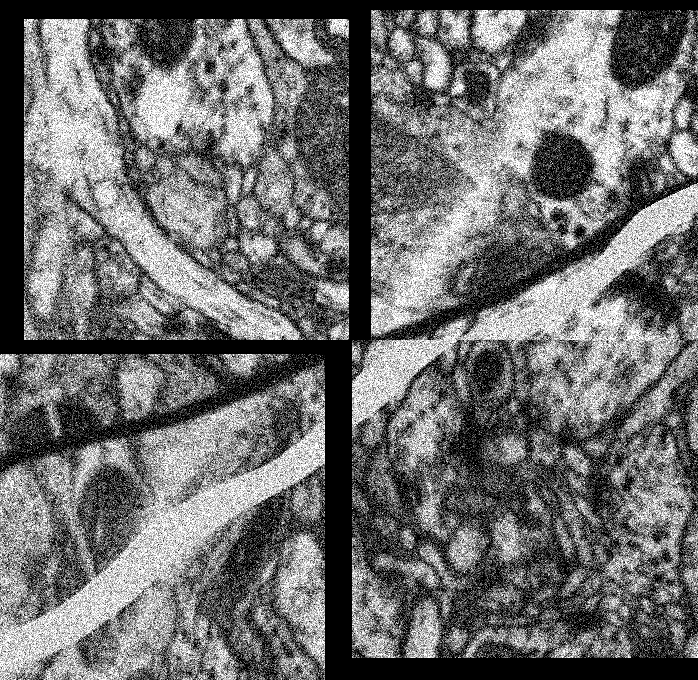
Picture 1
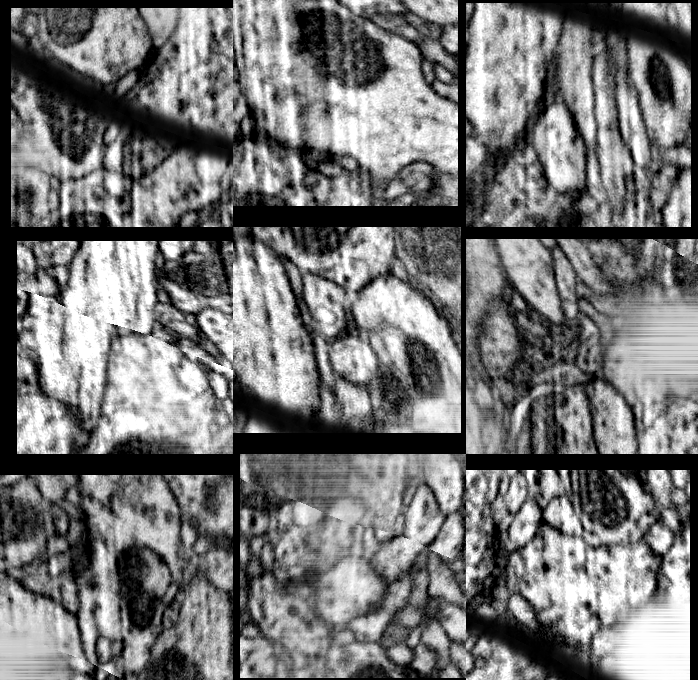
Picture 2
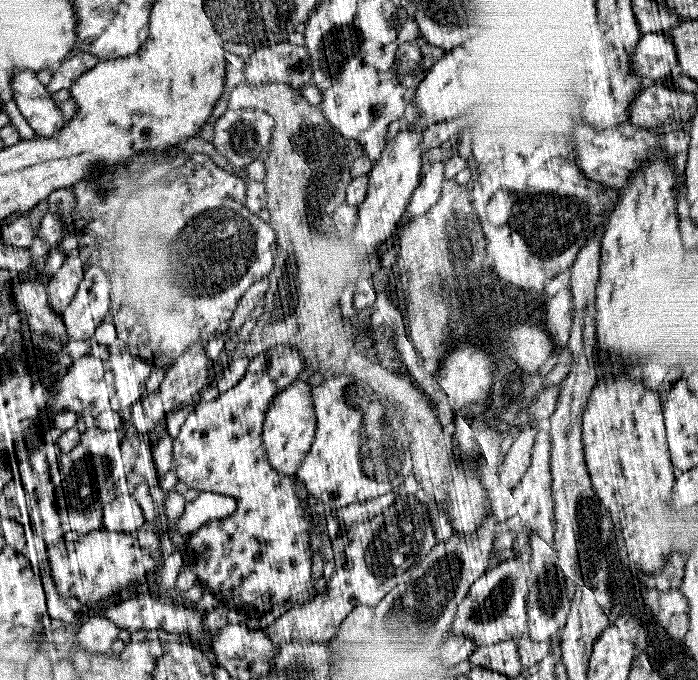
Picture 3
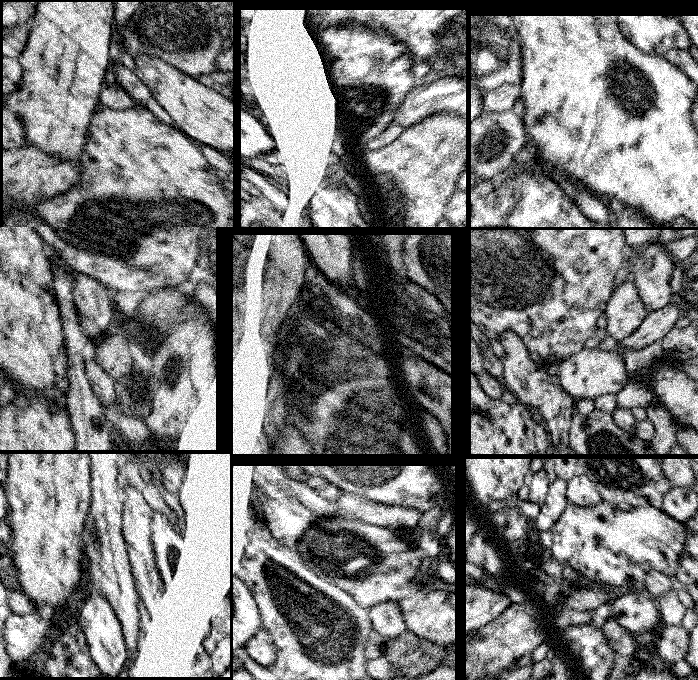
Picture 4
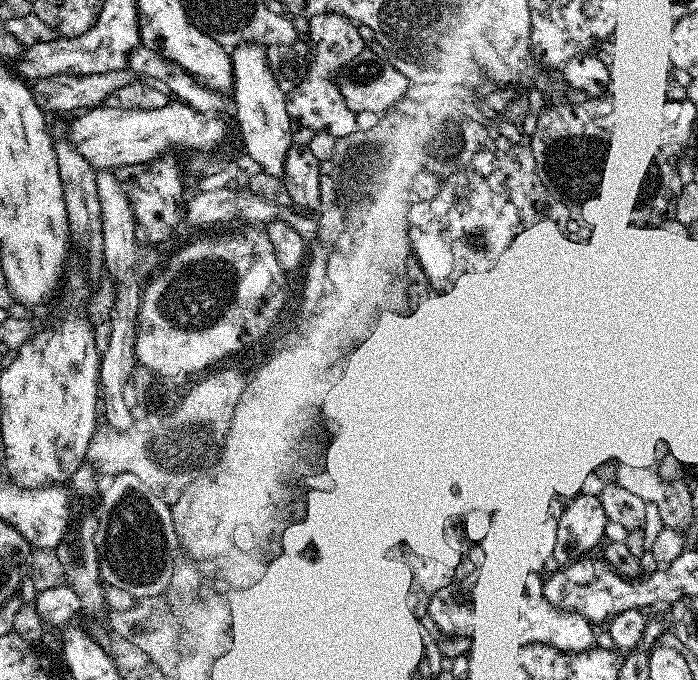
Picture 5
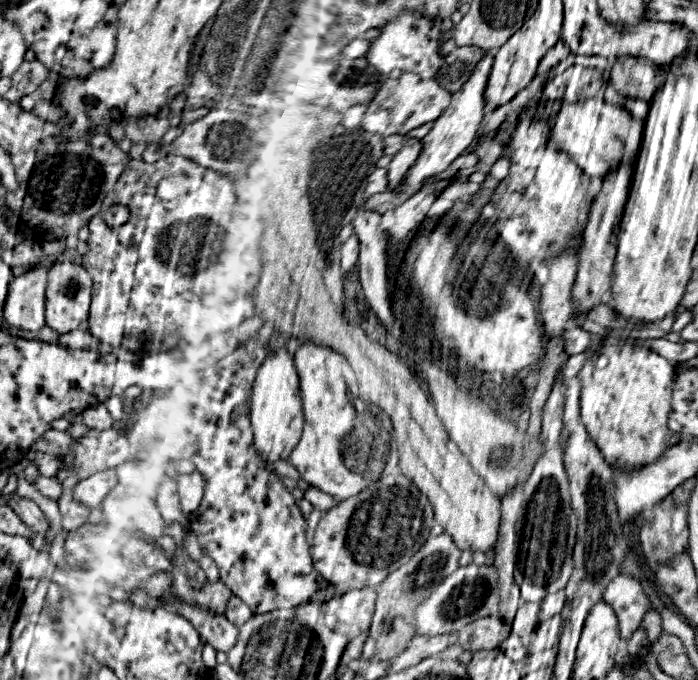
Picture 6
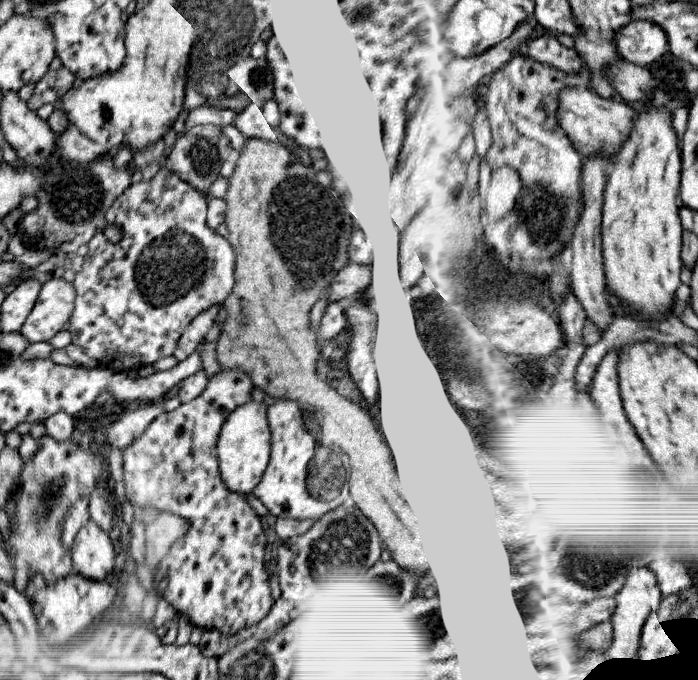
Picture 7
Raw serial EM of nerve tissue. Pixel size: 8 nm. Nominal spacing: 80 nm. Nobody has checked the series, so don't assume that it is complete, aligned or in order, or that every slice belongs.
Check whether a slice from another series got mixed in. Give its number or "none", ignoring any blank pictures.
1

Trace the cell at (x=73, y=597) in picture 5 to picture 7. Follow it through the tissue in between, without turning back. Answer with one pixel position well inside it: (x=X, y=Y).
(x=672, y=578)

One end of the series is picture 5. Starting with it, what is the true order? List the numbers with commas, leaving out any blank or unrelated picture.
5, 6, 7, 3, 4, 2

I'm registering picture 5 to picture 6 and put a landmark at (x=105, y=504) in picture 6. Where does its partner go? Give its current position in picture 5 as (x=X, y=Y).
(x=606, y=517)

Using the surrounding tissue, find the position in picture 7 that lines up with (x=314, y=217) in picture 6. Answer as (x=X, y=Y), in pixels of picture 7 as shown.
(x=286, y=276)

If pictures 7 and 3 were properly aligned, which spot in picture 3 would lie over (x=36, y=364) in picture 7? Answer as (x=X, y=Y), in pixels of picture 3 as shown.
(x=83, y=361)

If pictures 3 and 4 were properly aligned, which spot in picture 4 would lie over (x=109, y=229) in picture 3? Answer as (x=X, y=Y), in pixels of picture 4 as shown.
(x=625, y=244)

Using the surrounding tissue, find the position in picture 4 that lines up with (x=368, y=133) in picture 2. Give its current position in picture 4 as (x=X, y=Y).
(x=639, y=186)

